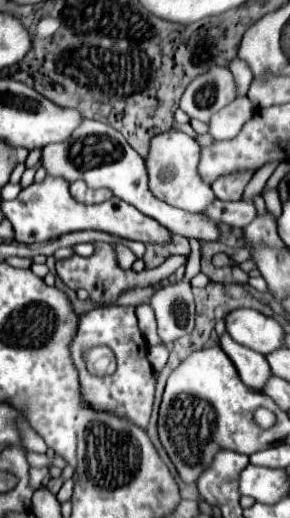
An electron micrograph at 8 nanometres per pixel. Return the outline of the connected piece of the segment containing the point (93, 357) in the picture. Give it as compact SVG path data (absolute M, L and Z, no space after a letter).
M93 347L85 353L87 369L95 375L111 375L115 371L115 355L109 347Z

